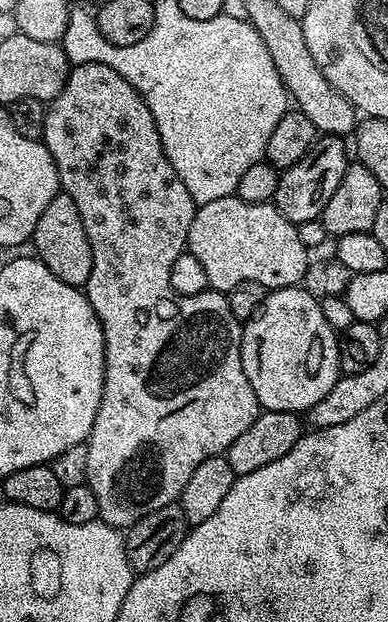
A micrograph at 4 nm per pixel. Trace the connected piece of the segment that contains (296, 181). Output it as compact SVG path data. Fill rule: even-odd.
M319 135L314 141L314 145L296 162L296 166L285 169L278 177L276 194L272 201L275 208L284 218L288 218L295 226L319 219L328 206L328 198L336 191L336 186L340 186L340 178L344 178L347 168L352 163L348 155L348 144L341 136Z

